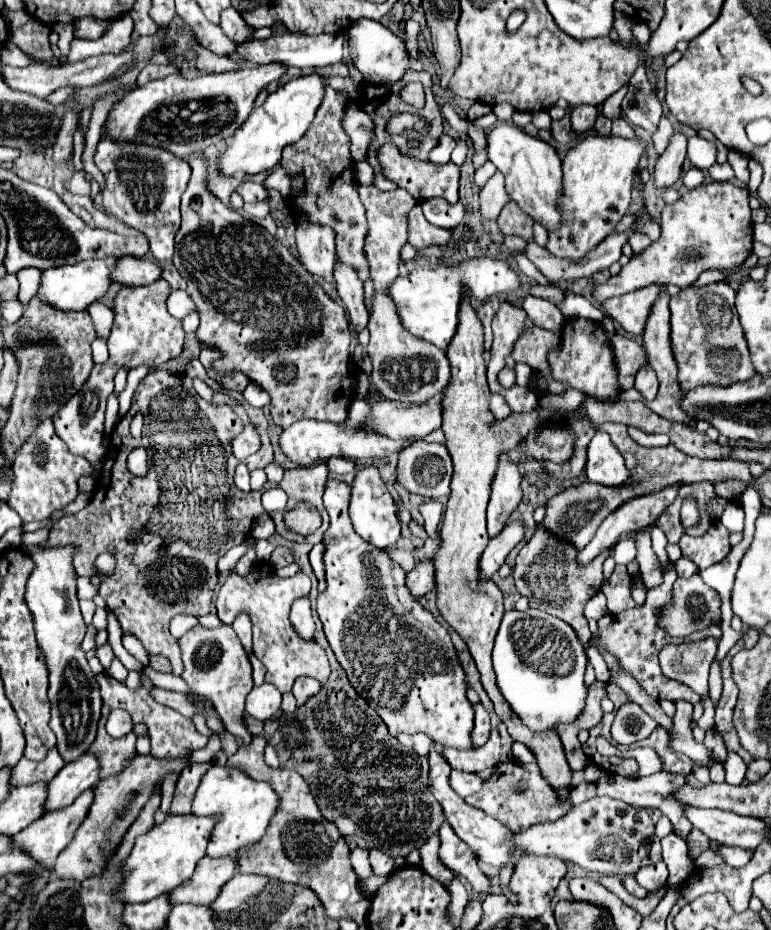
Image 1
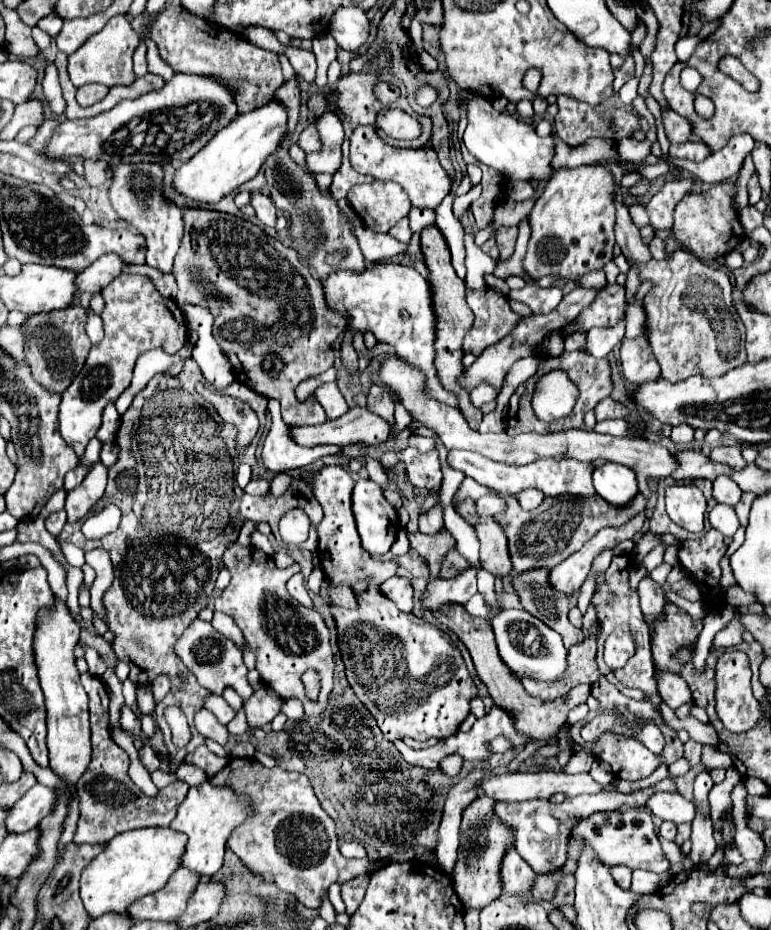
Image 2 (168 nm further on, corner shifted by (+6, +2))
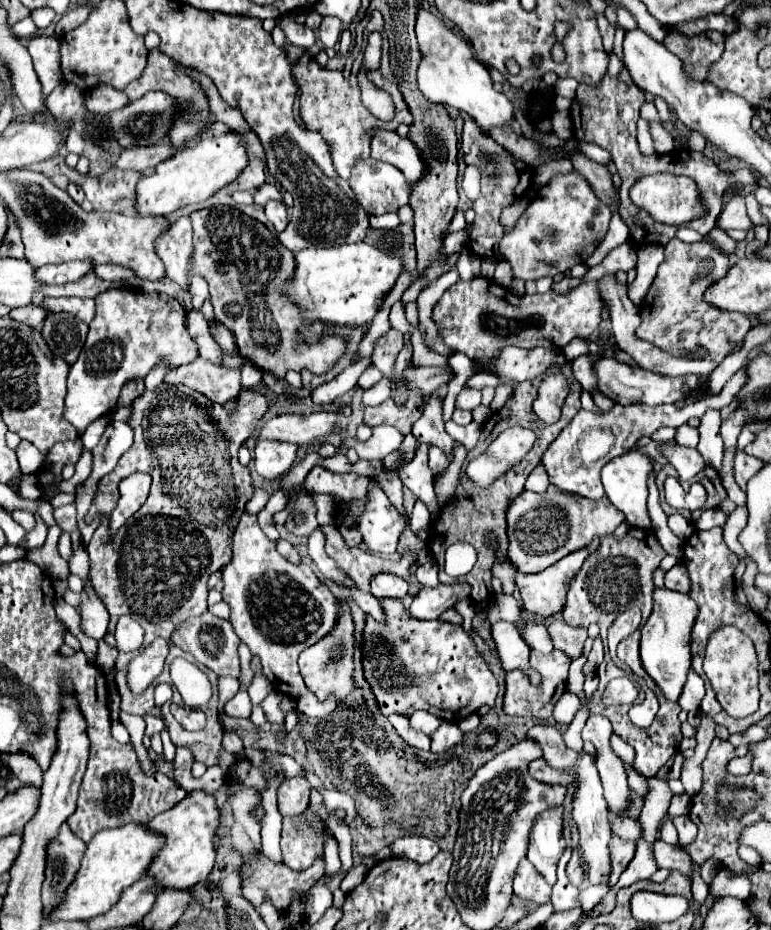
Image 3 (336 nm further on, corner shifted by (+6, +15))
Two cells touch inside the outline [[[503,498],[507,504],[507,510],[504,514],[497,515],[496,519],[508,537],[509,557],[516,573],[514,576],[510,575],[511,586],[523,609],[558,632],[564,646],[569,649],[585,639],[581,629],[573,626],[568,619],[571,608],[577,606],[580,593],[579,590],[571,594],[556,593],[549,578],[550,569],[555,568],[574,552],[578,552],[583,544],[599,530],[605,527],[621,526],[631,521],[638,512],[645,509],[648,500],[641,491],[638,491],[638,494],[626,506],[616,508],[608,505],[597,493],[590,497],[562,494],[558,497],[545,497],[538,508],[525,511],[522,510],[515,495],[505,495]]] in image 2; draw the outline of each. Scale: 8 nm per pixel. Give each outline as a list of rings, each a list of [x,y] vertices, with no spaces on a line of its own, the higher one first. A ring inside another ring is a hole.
[[[638,491],[626,506],[616,508],[608,505],[597,493],[590,497],[562,494],[545,497],[543,503],[532,511],[522,510],[515,495],[503,497],[507,510],[496,519],[508,537],[508,551],[512,568],[516,574],[531,569],[552,569],[583,547],[585,542],[605,527],[617,527],[631,521],[631,518],[645,509],[647,499]]]
[[[550,569],[526,570],[522,574],[510,575],[511,586],[515,590],[523,609],[540,618],[549,628],[558,632],[563,639],[564,646],[569,649],[571,646],[577,644],[577,642],[585,639],[585,635],[581,629],[573,626],[568,619],[571,608],[577,606],[580,593],[579,590],[571,594],[556,593],[555,587],[551,585],[549,576]]]

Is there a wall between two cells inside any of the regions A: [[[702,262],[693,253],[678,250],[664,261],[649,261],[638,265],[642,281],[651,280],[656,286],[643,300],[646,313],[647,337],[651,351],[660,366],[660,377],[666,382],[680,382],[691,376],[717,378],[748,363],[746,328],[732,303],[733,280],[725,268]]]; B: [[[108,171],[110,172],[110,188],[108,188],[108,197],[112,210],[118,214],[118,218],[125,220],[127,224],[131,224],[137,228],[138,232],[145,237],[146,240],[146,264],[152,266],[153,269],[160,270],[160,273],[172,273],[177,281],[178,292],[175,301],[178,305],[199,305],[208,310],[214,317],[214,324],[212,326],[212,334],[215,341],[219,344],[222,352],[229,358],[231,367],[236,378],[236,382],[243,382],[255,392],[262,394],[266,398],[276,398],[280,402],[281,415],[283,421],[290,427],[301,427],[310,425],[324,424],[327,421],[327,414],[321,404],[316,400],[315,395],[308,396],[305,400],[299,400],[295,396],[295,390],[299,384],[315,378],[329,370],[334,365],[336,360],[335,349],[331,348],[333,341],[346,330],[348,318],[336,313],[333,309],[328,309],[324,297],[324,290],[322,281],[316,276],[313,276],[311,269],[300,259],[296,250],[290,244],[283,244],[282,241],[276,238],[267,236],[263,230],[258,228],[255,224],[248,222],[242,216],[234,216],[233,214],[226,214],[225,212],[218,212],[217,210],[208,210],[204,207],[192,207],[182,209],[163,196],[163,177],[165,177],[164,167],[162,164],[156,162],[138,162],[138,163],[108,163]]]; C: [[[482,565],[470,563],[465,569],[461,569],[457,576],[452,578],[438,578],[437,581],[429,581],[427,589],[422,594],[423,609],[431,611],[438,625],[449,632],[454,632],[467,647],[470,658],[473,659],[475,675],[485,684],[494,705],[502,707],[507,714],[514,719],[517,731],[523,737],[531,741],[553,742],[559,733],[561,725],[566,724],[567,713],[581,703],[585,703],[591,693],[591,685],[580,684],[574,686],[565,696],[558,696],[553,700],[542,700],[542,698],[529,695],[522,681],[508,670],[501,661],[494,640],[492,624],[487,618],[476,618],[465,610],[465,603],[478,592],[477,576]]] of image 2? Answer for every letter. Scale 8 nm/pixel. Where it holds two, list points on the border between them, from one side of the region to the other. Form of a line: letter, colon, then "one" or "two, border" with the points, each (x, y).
A: one
B: two, border (182, 211), (183, 230), (177, 252), (173, 258), (172, 272)
C: two, border (462, 605), (450, 602), (441, 608), (431, 611)

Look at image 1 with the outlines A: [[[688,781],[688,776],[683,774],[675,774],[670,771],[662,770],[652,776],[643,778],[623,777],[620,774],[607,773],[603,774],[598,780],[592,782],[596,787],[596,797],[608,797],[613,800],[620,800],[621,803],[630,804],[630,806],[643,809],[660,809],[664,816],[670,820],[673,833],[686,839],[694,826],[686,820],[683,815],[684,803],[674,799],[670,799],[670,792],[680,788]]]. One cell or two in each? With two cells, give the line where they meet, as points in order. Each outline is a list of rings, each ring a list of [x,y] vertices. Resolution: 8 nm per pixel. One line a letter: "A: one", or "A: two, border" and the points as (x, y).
A: one

